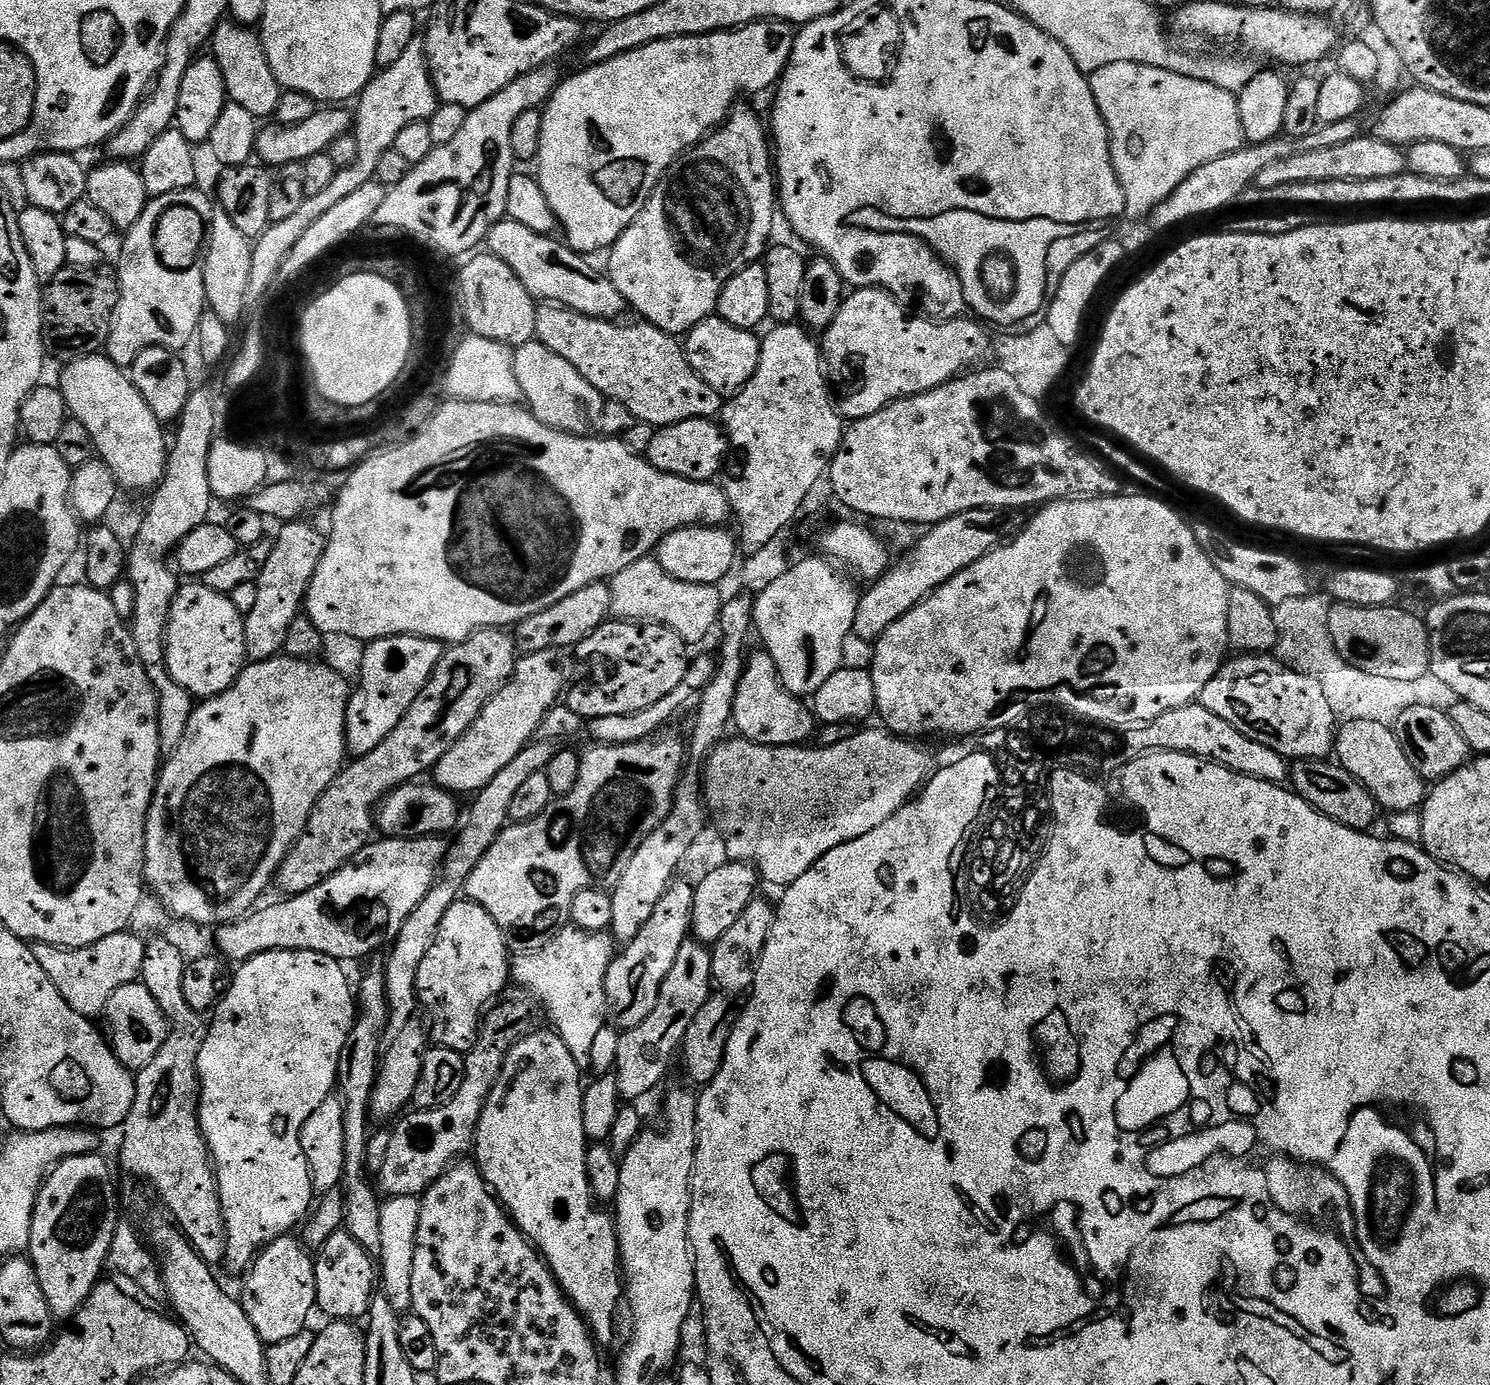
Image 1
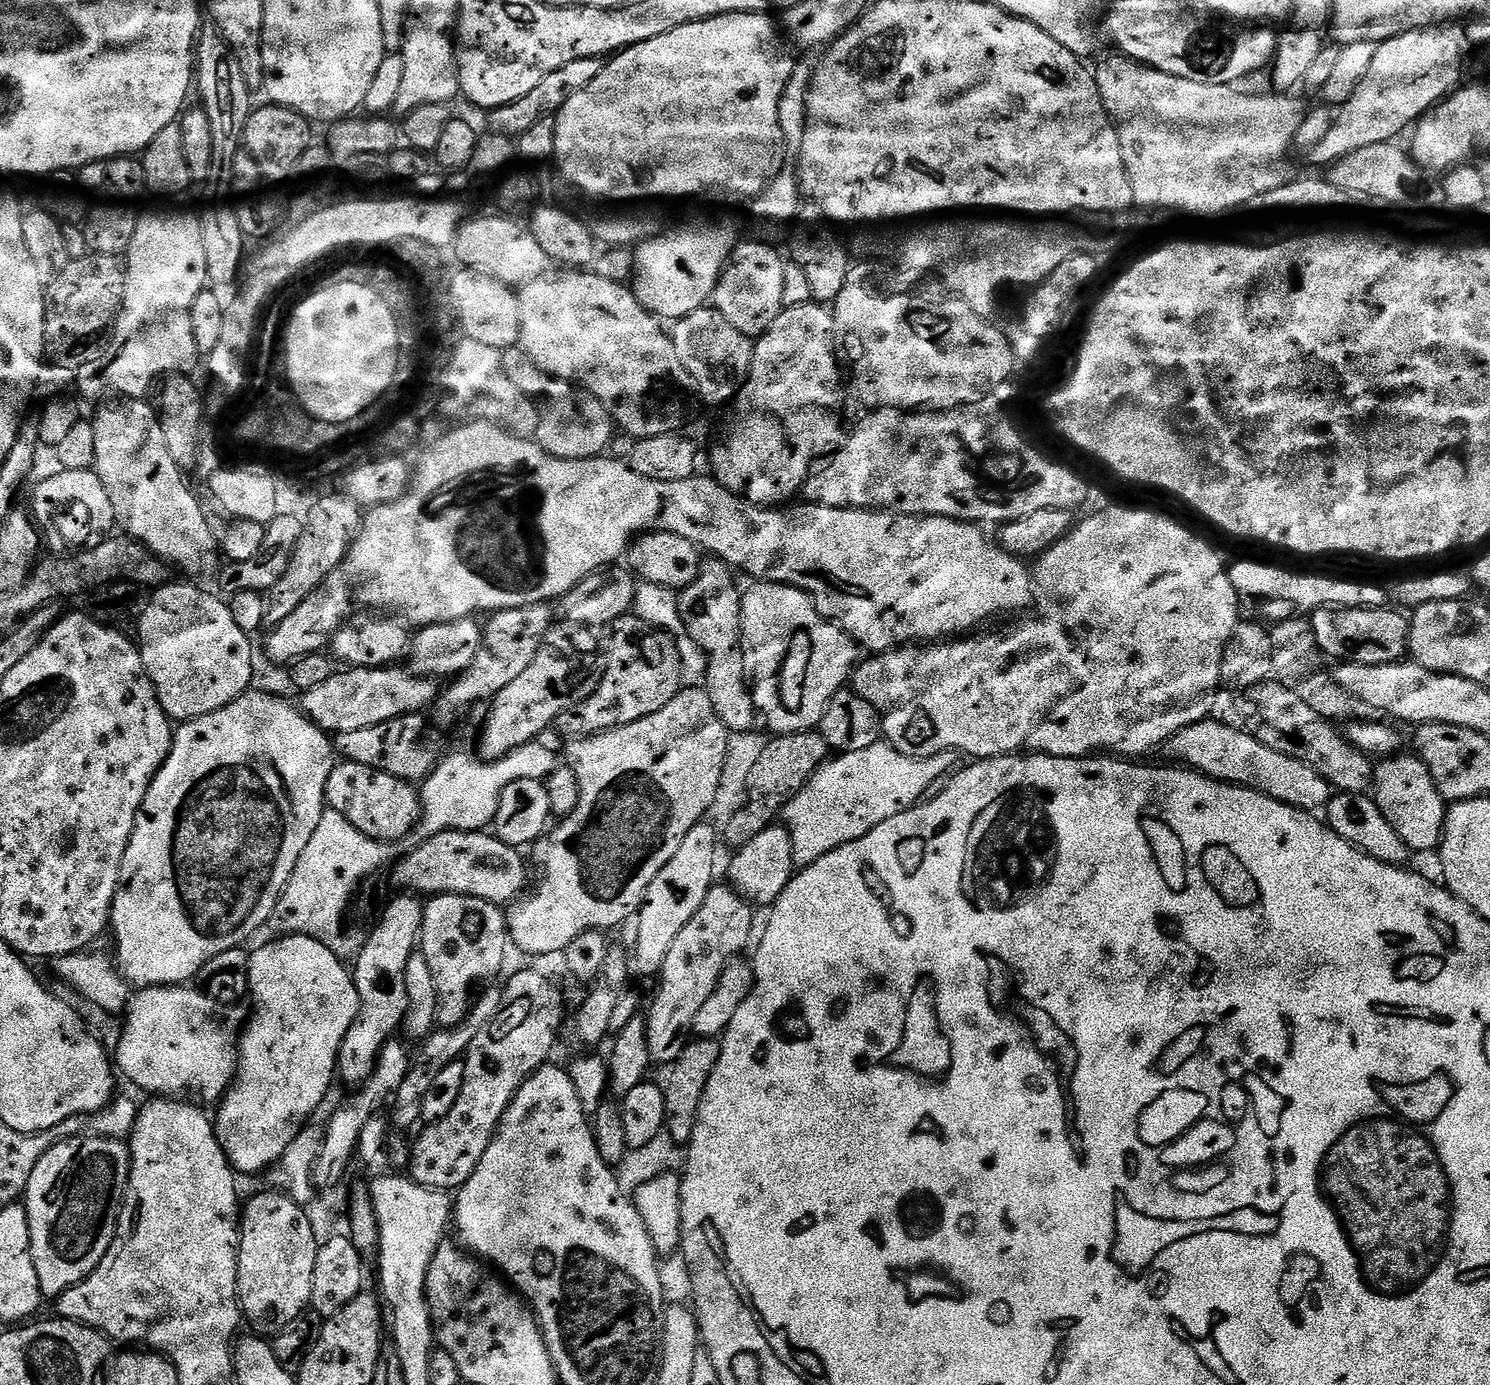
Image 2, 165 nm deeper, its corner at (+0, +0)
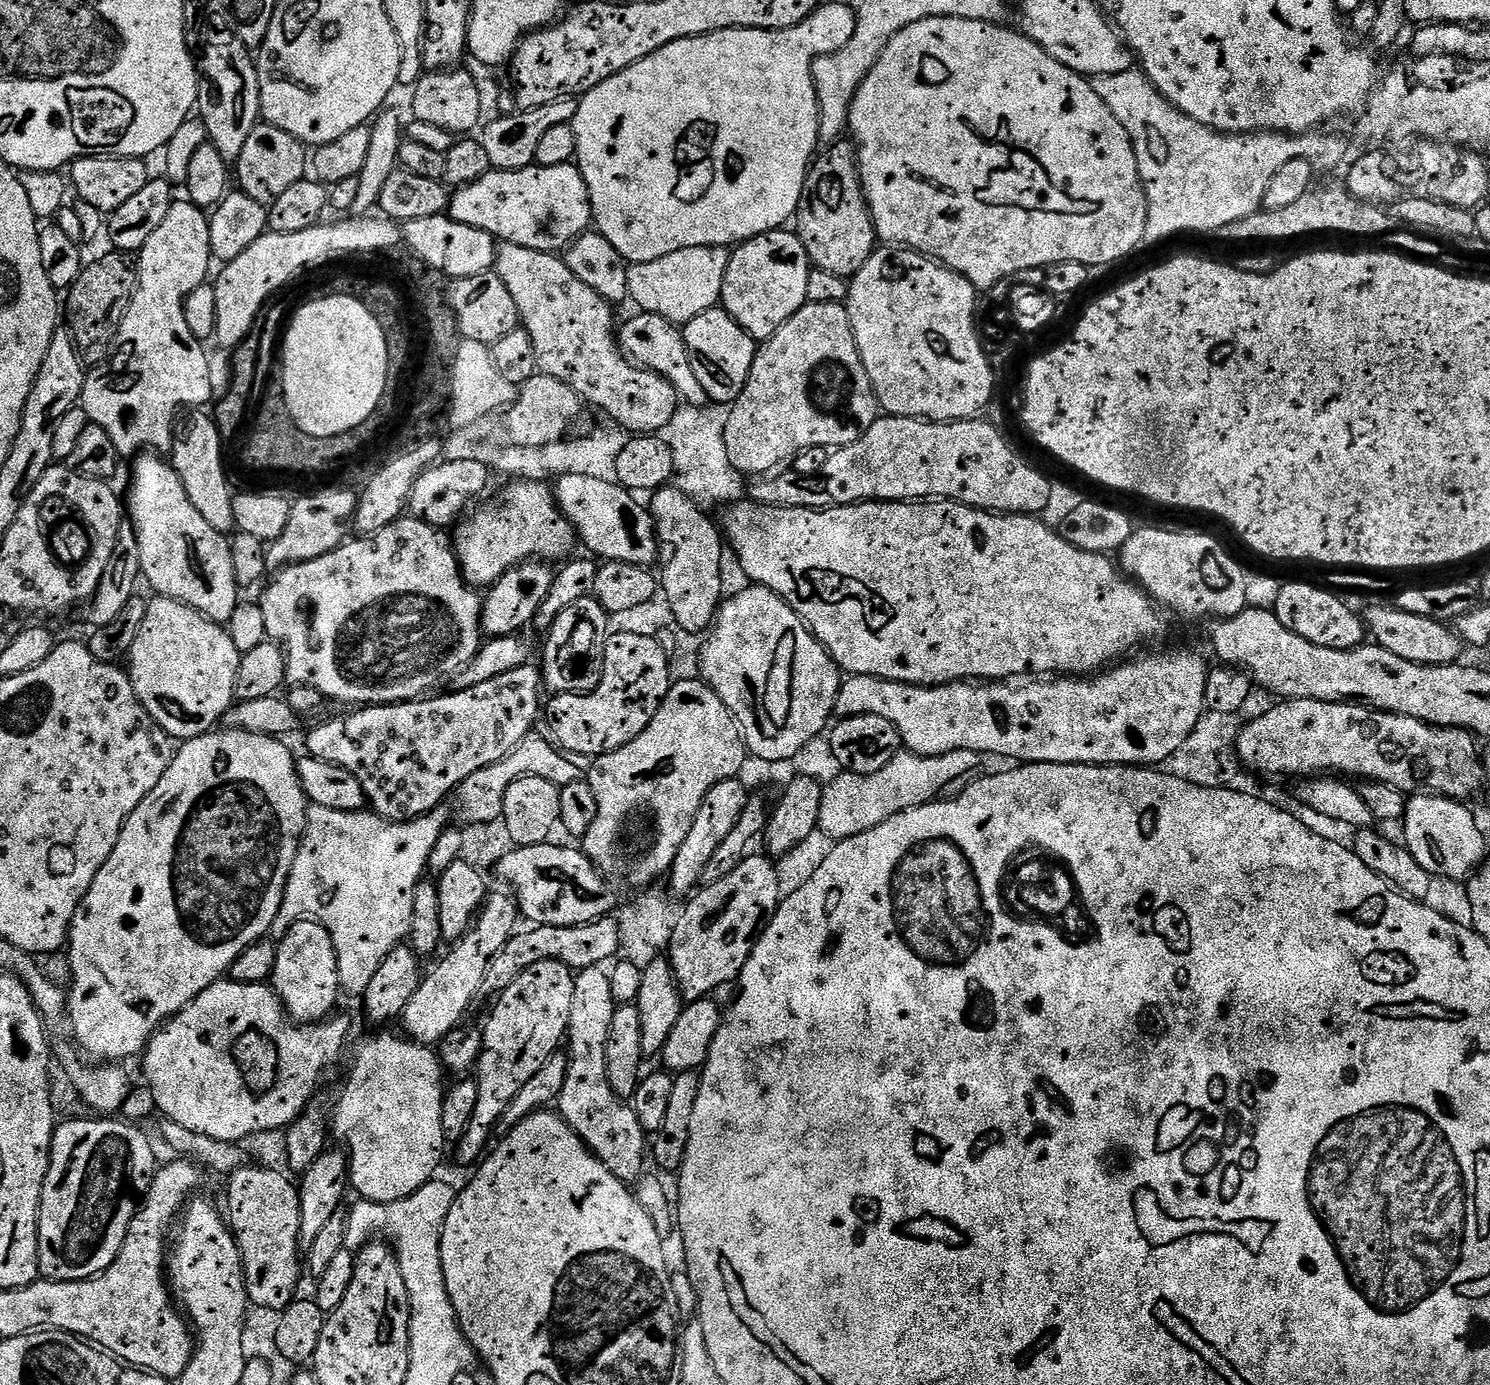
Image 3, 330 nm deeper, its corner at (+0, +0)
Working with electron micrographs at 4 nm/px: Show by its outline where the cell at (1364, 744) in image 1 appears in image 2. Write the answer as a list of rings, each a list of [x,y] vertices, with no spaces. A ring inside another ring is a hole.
[[[1397,754],[1381,759],[1372,774],[1371,795],[1378,810],[1394,826],[1398,838],[1406,842],[1409,853],[1428,852],[1439,849],[1440,837],[1444,835],[1446,801],[1438,794],[1430,770],[1415,754]]]

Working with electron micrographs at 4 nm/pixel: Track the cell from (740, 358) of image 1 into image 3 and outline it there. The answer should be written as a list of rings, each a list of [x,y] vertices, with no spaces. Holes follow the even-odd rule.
[[[717,306],[698,314],[689,324],[683,325],[686,350],[690,354],[690,366],[694,366],[694,378],[702,382],[705,397],[713,404],[735,402],[750,378],[752,363],[756,357],[757,341],[752,339],[723,307]]]

